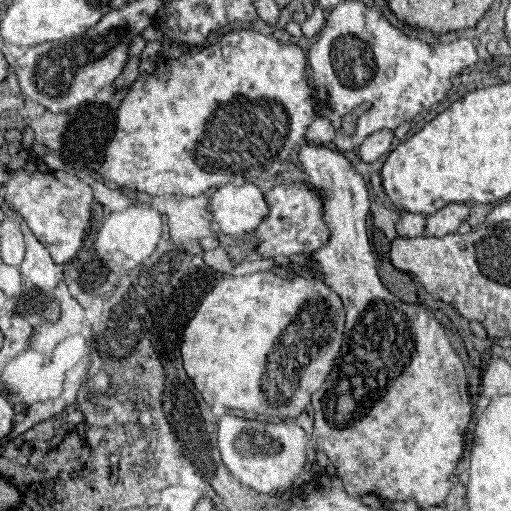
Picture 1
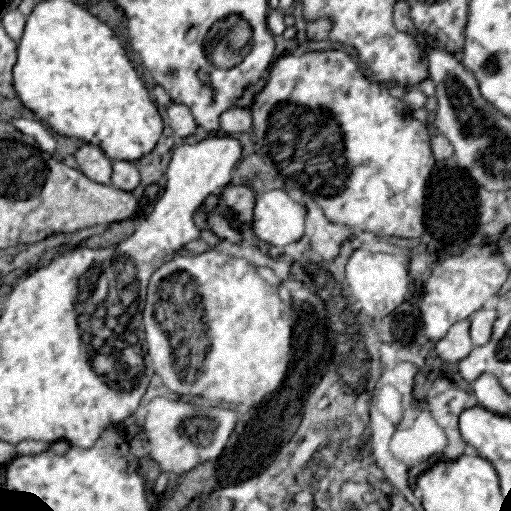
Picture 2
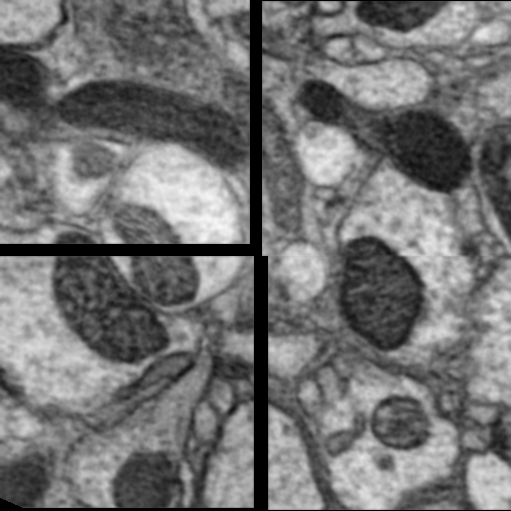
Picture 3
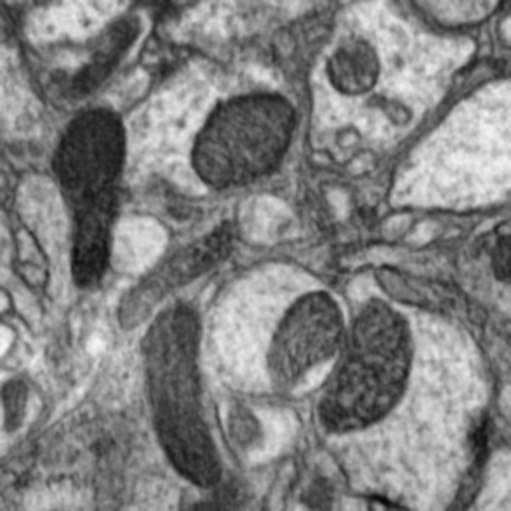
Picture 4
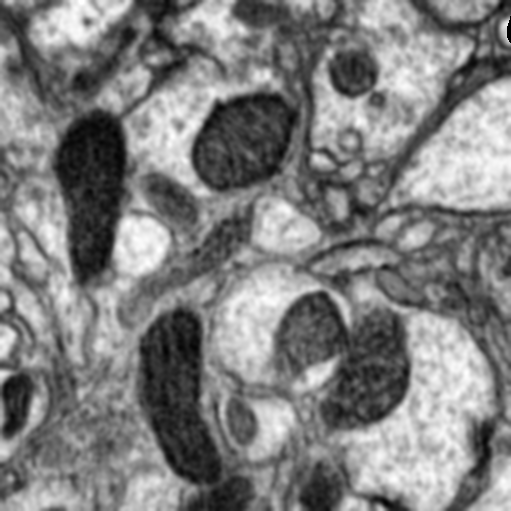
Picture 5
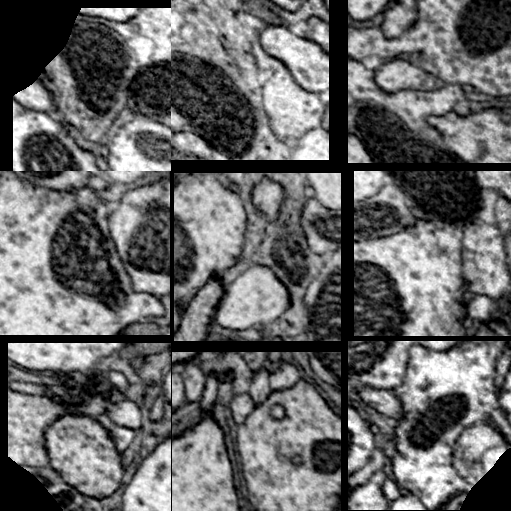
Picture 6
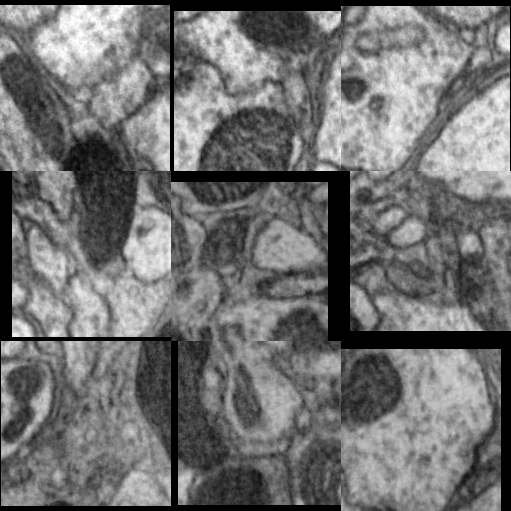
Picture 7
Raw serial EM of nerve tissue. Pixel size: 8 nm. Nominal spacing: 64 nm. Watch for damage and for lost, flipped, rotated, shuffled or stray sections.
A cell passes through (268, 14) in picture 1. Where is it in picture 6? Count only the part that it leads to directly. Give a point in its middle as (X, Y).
(386, 403)

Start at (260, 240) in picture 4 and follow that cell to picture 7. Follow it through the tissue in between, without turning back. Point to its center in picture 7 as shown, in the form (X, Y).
(281, 248)

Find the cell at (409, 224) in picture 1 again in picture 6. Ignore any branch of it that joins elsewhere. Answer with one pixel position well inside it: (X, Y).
(194, 382)

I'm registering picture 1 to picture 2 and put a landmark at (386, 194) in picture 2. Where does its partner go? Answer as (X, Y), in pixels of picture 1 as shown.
(153, 153)

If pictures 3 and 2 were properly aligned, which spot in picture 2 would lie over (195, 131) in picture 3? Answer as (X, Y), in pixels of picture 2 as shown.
(296, 373)

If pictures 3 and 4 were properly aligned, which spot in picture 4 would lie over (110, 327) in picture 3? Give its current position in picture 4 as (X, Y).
(384, 355)

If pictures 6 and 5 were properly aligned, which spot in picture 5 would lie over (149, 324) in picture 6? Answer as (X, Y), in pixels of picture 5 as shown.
(381, 287)

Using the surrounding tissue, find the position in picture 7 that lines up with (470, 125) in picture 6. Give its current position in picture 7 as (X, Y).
(38, 173)

